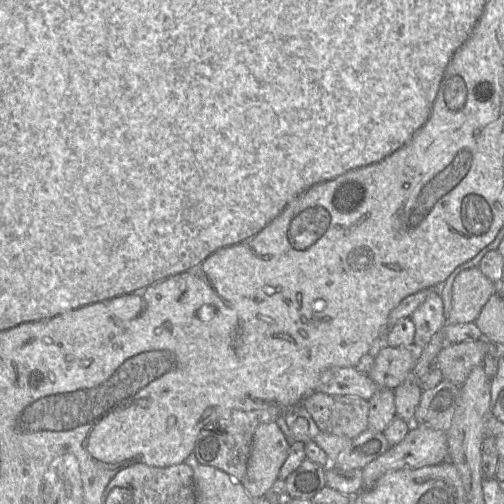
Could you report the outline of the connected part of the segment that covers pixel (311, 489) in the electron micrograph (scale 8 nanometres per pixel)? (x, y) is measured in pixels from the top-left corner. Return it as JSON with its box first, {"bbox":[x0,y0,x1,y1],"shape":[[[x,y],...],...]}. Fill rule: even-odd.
{"bbox":[285,458,326,499],"shape":[[[305,458],[285,479],[286,494],[294,499],[312,499],[326,486],[325,474],[323,466]]]}

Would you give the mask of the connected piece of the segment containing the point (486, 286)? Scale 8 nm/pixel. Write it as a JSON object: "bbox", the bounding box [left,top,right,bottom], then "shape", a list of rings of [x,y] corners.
{"bbox":[446,266,495,324],"shape":[[[478,266],[461,271],[452,285],[451,310],[446,324],[475,322],[494,292],[495,283]]]}

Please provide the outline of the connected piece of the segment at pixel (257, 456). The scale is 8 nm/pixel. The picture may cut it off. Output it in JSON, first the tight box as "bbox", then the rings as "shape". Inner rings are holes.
{"bbox":[241,422,290,499],"shape":[[[276,422],[262,423],[256,428],[246,474],[241,482],[252,499],[271,491],[289,449],[290,444]]]}

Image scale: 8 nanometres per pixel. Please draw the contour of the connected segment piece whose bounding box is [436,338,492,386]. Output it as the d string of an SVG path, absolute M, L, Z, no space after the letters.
M486 339L475 341L463 341L456 344L445 344L436 357L444 380L450 381L457 386L461 386L476 366L483 365L485 355L488 352L488 344L492 343Z

